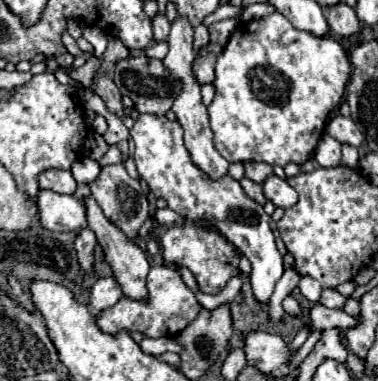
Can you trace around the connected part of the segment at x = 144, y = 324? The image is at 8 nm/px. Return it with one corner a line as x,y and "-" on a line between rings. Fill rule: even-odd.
160,265
150,267
146,279
148,297
146,299
130,299
122,297
116,305
104,309
96,317
96,327
108,335
116,335
118,331
140,331
144,337
176,337
190,321
196,319
196,313
202,309
196,301
196,295
190,287
184,285
176,267

